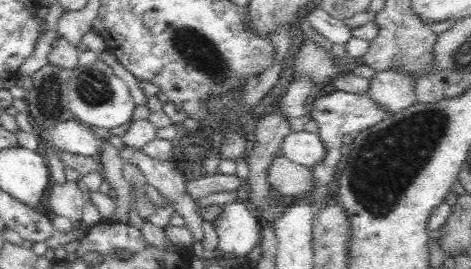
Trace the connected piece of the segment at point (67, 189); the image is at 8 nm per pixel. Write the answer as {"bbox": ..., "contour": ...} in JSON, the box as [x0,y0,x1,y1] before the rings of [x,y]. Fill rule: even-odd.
{"bbox":[49,180,85,223],"contour":[[[67,180],[63,185],[53,182],[49,191],[49,209],[56,216],[66,217],[72,223],[80,221],[85,206],[84,193],[75,181]]]}

